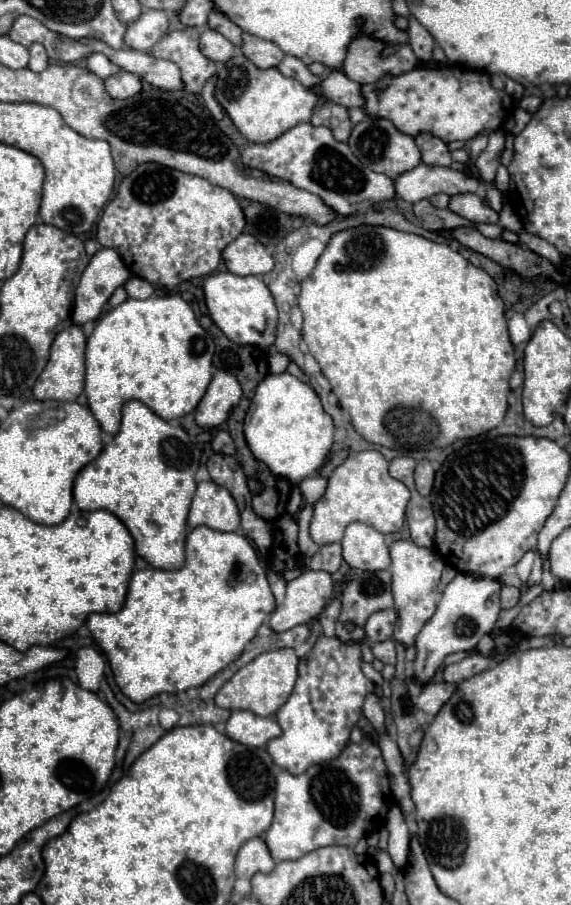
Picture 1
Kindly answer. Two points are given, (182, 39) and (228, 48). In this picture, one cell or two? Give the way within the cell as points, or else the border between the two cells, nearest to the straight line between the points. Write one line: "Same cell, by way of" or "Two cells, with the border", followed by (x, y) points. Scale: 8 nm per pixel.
Two cells, with the border (201, 30), (199, 40), (201, 52), (209, 60), (212, 60), (216, 63)

